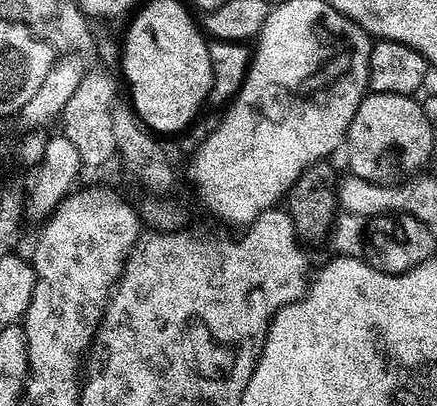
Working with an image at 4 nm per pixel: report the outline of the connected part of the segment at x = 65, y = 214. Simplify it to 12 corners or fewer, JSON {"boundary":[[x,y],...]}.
{"boundary":[[65,198],[22,319],[40,390],[68,390],[129,254],[135,208]]}

